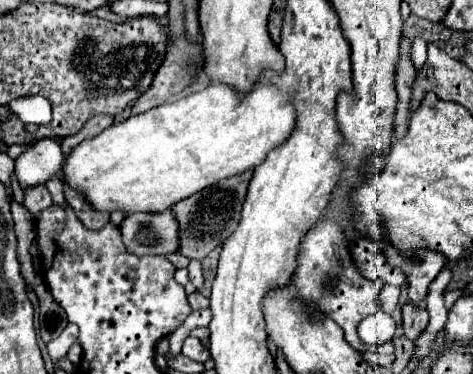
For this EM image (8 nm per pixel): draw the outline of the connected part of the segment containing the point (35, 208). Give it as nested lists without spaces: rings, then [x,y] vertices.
[[[27,186],[23,204],[29,212],[41,212],[41,208],[49,208],[51,194],[47,192],[45,186]]]

